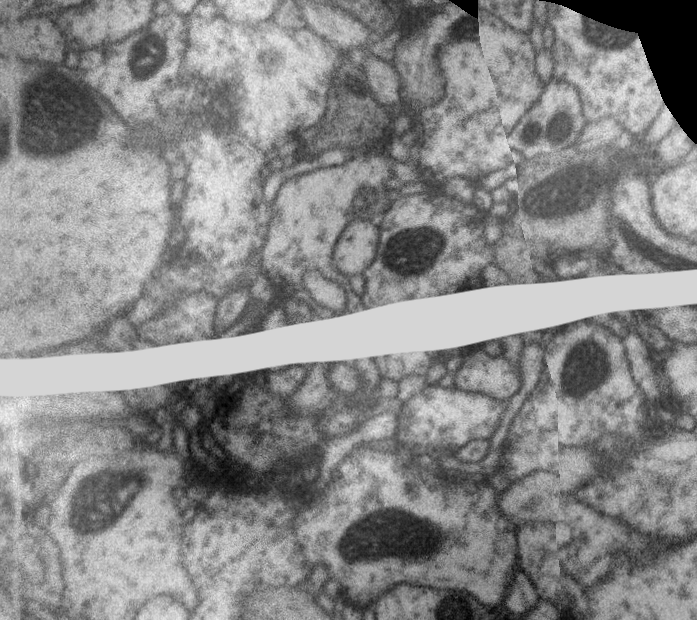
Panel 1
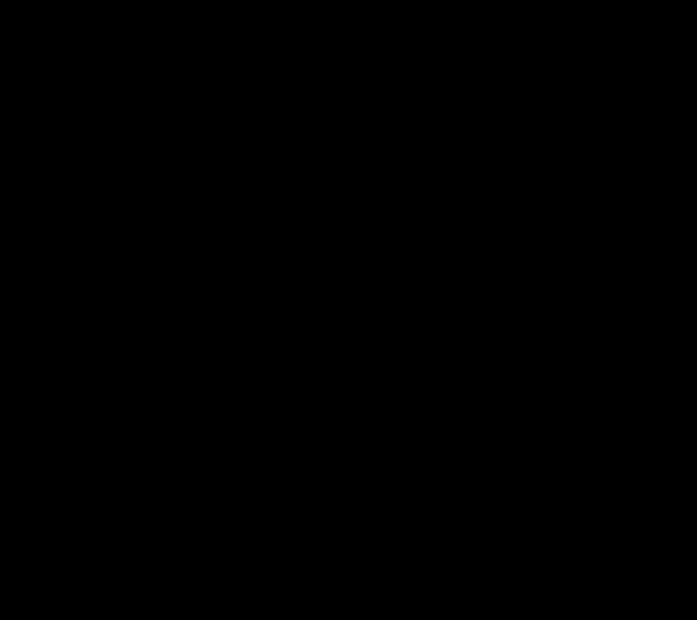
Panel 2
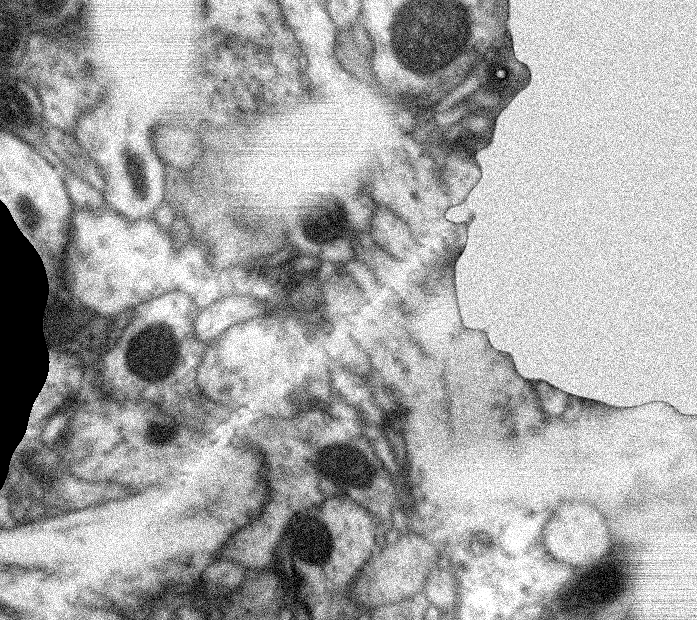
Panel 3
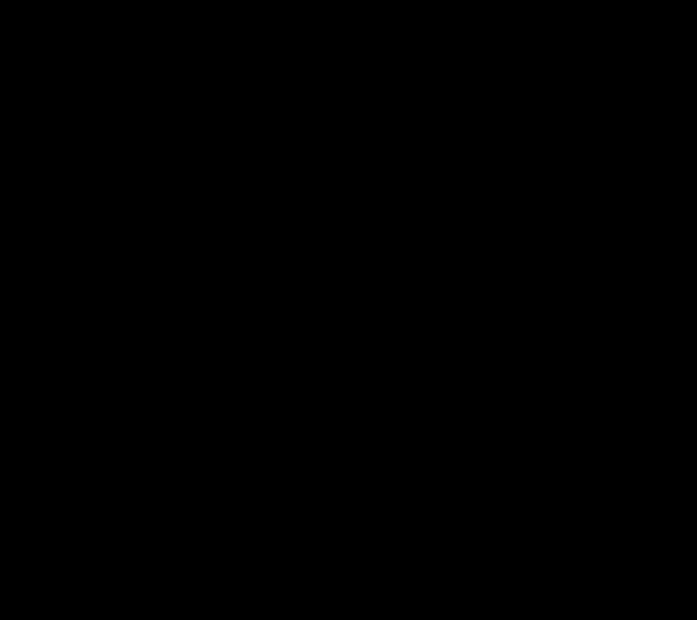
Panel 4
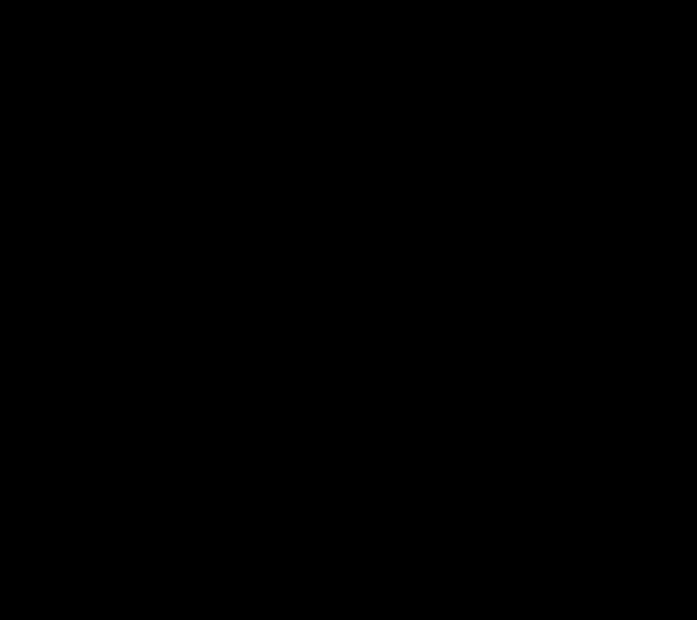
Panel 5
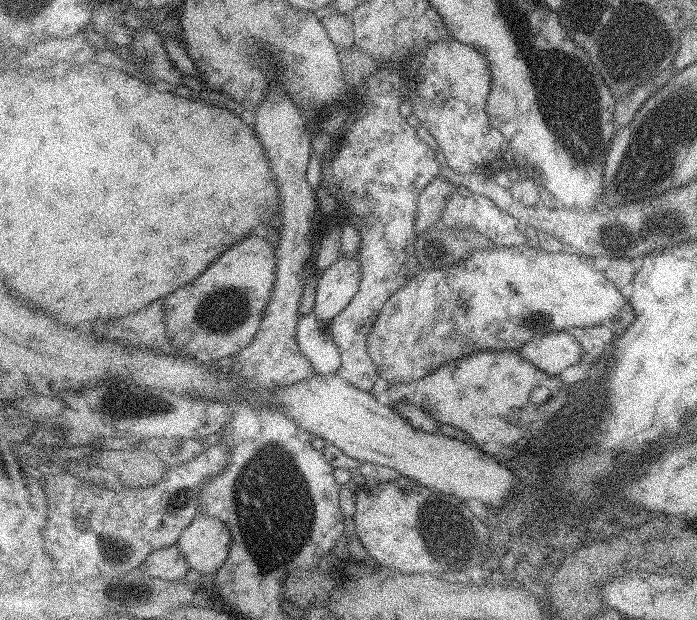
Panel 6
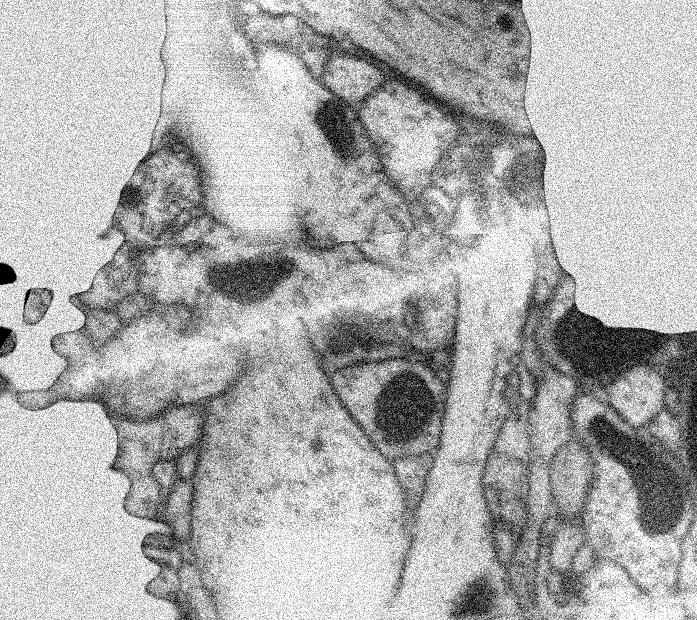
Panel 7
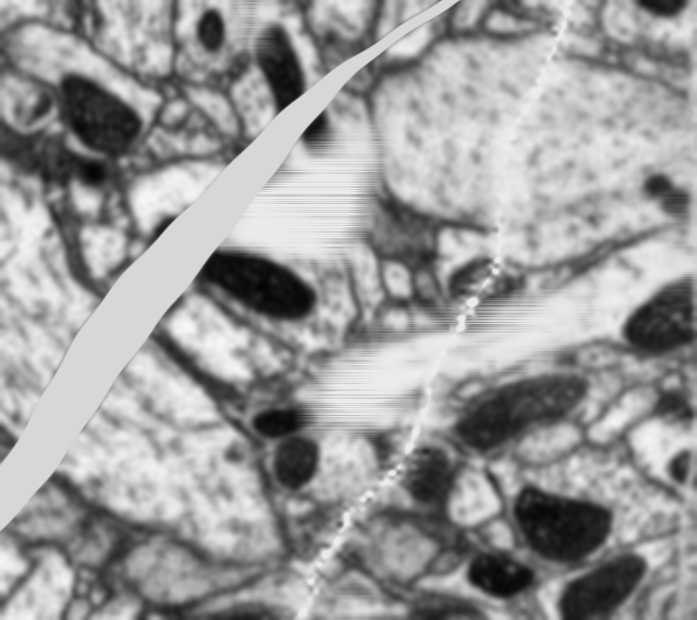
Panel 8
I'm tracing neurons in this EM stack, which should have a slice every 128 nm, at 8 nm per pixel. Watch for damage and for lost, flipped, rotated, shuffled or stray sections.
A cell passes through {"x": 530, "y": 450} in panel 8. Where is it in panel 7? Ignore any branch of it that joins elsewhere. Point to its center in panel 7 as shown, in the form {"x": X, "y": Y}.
{"x": 572, "y": 469}

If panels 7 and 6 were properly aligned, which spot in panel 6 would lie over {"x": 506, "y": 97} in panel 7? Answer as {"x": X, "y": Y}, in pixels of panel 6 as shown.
{"x": 532, "y": 493}

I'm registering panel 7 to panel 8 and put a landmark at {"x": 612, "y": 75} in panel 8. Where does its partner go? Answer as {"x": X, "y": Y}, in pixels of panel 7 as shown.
{"x": 214, "y": 566}

